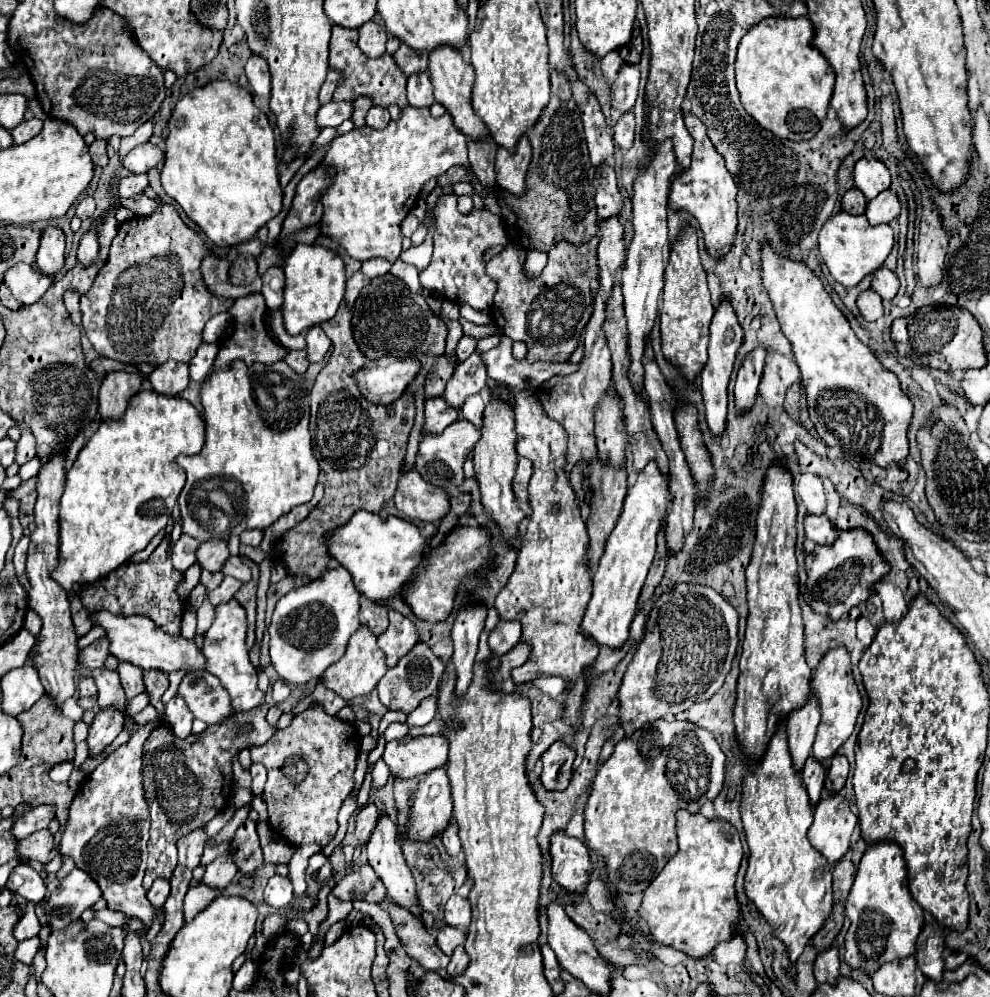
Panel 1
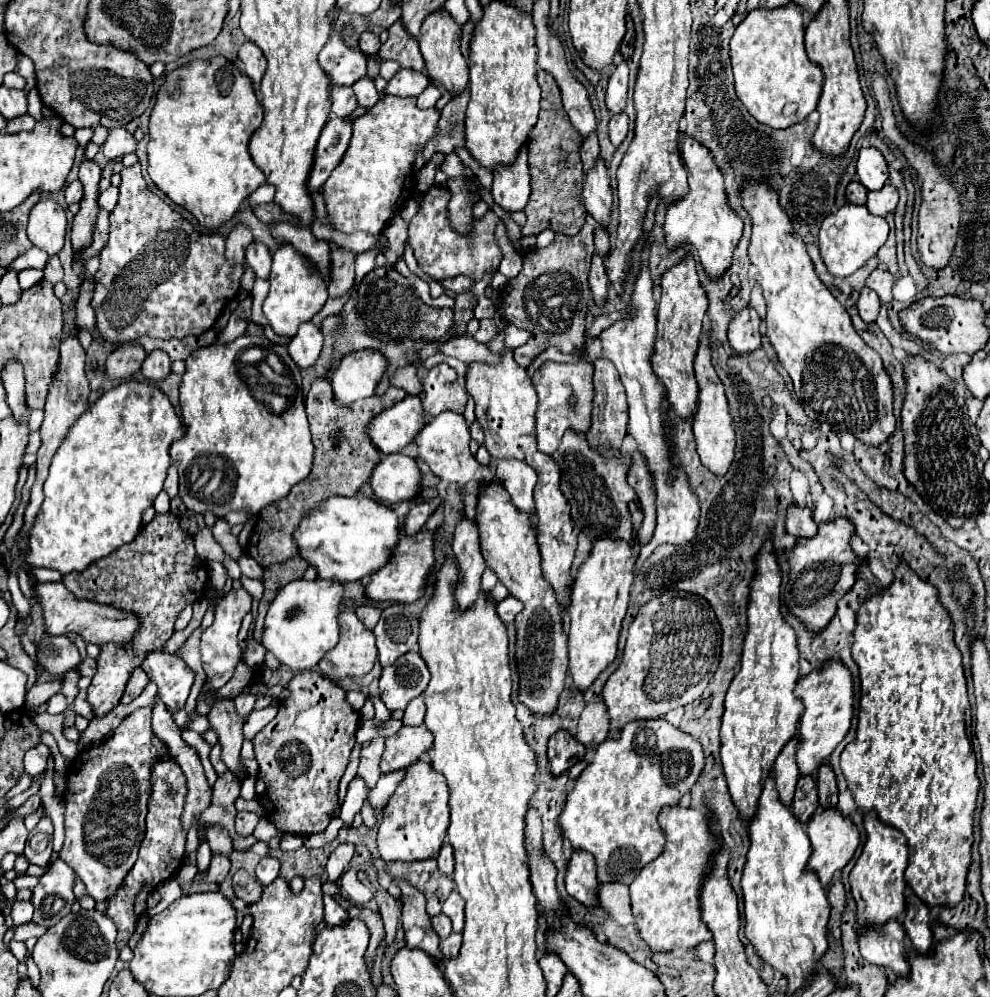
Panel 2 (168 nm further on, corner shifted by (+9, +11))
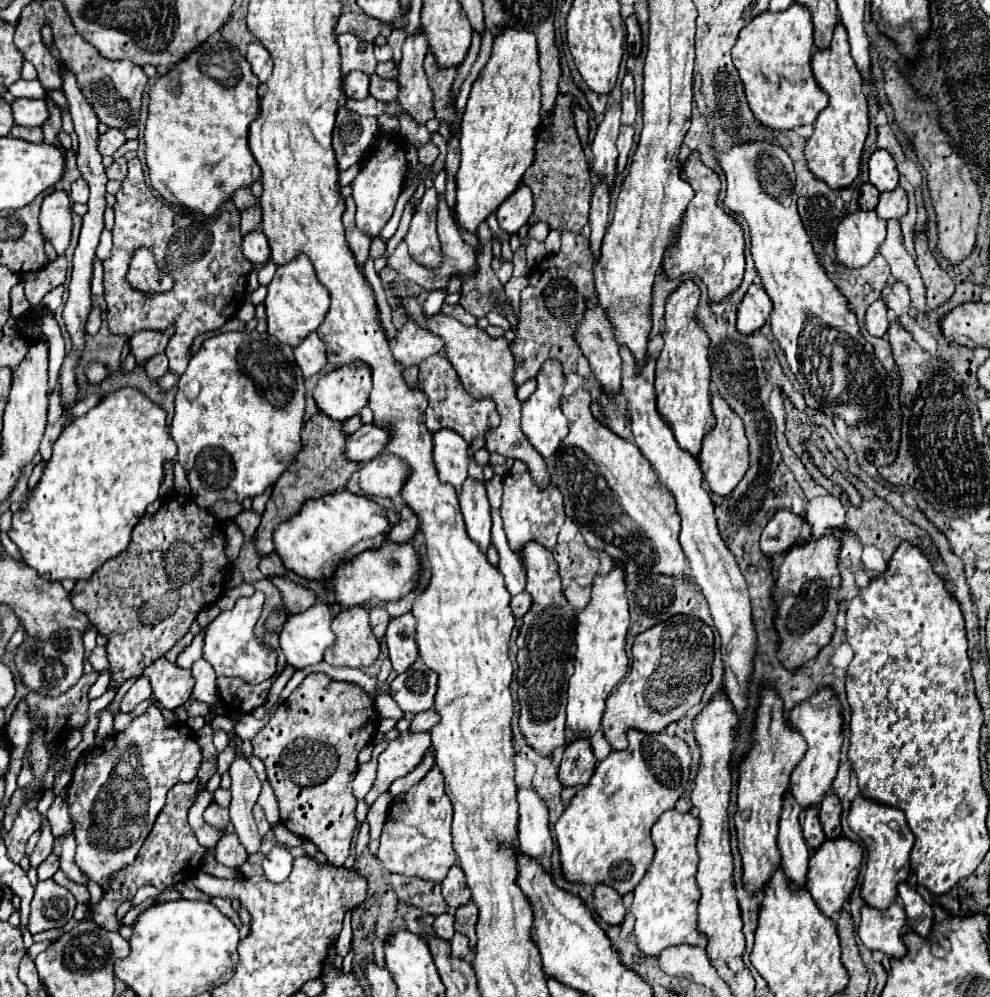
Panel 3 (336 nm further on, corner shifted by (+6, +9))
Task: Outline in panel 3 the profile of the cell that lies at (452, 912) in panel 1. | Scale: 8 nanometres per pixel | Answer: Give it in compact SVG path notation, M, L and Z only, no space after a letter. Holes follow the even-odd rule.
M470 901L464 907L460 907L460 911L454 913L456 915L456 931L464 933L470 939L470 949L474 951L476 947L476 921L478 921L478 907Z

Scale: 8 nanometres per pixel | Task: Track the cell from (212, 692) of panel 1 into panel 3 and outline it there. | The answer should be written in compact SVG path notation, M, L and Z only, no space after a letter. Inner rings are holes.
M236 757L232 767L232 803L230 803L230 821L236 827L236 833L248 853L258 853L262 837L258 833L256 821L252 817L252 807L260 795L260 779L246 759Z

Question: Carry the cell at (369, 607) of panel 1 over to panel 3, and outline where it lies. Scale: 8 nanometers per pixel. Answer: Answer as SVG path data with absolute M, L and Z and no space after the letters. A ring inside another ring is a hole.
M374 607L374 609L370 609L370 625L372 625L372 631L374 631L374 635L376 635L378 639L384 637L390 619L392 619L392 617L388 615L386 609L382 609L382 607Z

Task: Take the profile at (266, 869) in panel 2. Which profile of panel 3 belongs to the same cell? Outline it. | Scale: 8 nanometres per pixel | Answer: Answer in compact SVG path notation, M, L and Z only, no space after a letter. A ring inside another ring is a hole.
M284 845L272 847L272 851L264 857L264 875L272 883L280 883L288 879L292 871L292 855Z

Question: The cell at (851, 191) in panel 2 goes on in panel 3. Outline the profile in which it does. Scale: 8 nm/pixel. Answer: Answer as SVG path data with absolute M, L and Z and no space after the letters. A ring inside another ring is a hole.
M872 183L862 185L862 193L860 193L860 199L858 199L860 209L876 209L878 199L880 199L880 191Z

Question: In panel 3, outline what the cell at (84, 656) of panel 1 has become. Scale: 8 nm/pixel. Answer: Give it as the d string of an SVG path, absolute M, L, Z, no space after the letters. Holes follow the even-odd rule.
M60 629L54 637L48 641L36 639L36 637L26 637L16 653L14 653L14 663L20 673L22 683L38 693L38 695L48 695L48 697L60 697L66 693L70 687L76 685L76 681L84 675L84 645L82 645L82 635L76 629Z

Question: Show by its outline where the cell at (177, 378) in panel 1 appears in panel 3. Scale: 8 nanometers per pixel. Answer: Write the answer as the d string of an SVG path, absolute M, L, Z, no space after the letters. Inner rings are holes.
M164 353L154 355L146 361L146 373L150 379L160 379L168 371L168 359Z

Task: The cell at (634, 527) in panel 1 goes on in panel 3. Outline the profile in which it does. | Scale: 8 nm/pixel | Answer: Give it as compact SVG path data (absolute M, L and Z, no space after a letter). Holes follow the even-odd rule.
M618 563L606 577L596 577L592 585L592 599L584 611L578 613L576 627L576 661L574 675L568 683L568 707L566 727L578 733L594 735L600 729L600 721L606 709L606 699L618 681L628 671L626 655L626 631L628 631L628 599L624 569Z

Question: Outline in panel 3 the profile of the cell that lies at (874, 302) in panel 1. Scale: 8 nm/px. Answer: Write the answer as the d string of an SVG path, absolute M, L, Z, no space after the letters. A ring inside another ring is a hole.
M882 299L872 303L866 311L866 329L874 337L884 337L888 331L888 307Z

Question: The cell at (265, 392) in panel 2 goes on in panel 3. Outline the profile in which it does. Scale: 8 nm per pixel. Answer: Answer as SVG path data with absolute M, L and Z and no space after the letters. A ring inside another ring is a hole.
M228 331L204 341L178 381L176 413L170 425L170 435L178 445L176 461L186 469L192 495L200 507L210 509L220 499L242 503L246 497L262 495L284 473L292 455L300 451L304 393L304 377L294 361L292 347L272 335Z

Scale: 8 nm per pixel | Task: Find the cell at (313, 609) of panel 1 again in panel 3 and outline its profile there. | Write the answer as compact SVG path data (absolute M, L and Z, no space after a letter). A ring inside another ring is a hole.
M314 603L308 611L292 615L280 633L280 647L288 665L294 669L318 665L326 647L334 643L330 623L332 615L326 603Z

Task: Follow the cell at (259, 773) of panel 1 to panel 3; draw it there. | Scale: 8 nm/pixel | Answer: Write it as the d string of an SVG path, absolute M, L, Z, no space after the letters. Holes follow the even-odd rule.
M246 715L236 727L234 727L234 733L236 735L240 735L242 739L252 739L266 723L268 723L268 719L270 719L270 715L264 715L264 719L254 719L252 715Z

